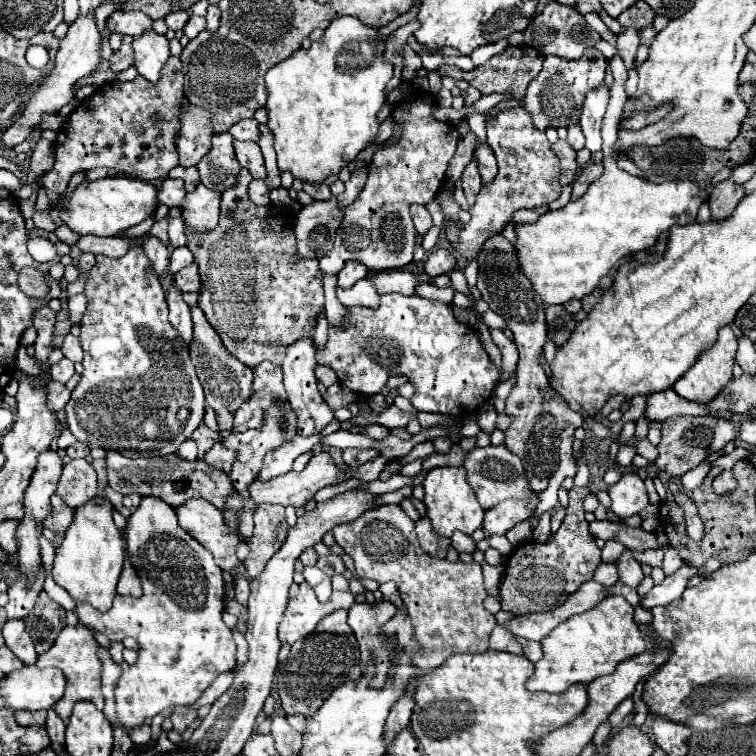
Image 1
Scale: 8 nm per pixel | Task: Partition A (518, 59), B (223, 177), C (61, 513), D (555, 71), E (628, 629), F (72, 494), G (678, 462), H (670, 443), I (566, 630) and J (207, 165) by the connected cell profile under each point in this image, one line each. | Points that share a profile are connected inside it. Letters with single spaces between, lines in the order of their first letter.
A
B J
C
D
E I
F
G H

